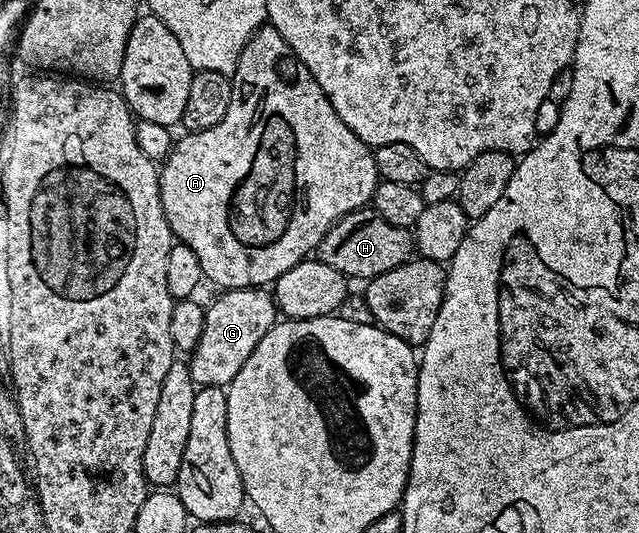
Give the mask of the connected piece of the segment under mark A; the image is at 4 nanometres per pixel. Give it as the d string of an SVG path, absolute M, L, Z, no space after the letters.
M270 25L258 27L249 37L249 41L241 49L241 57L235 66L234 75L230 76L233 97L229 101L229 113L217 125L213 125L204 131L183 133L174 140L170 153L162 160L159 173L159 192L161 193L161 205L165 217L169 221L169 229L172 236L178 242L189 245L193 253L197 253L197 261L201 261L201 269L206 282L219 289L234 289L236 287L266 288L274 284L281 277L281 273L289 273L293 265L302 263L318 248L319 242L325 237L325 233L339 218L354 211L366 208L375 198L375 188L381 180L375 164L375 152L367 144L363 143L337 117L333 105L325 97L321 85L305 69L305 65L295 56L295 50L277 33L277 29Z

